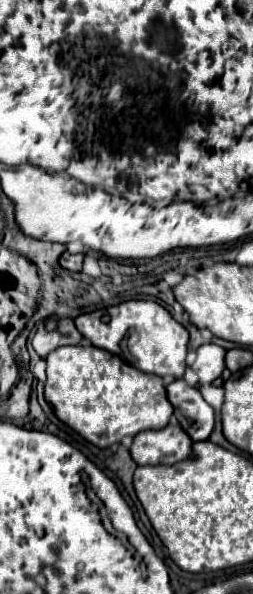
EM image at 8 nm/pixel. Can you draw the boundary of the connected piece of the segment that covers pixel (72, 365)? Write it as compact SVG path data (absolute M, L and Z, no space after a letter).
M61 346L47 356L47 382L45 382L45 400L53 406L55 414L69 428L79 432L85 440L99 448L119 444L123 436L135 436L141 430L163 428L169 424L173 406L167 400L163 380L155 374L145 374L131 364L123 362L119 356L113 356L107 350L95 346Z

